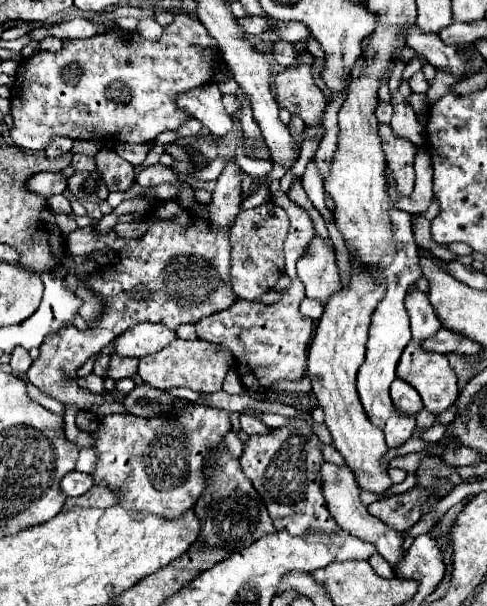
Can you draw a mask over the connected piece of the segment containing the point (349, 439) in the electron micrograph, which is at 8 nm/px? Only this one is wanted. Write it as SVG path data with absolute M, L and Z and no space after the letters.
M352 255L350 281L348 285L342 285L340 291L332 293L330 299L326 301L324 313L318 319L308 353L308 377L312 381L312 391L324 409L326 415L324 423L332 433L334 447L340 451L348 467L354 471L356 483L362 489L374 493L384 493L388 487L392 487L388 473L380 467L380 457L388 451L388 447L384 443L382 431L368 421L362 409L362 403L356 393L356 371L364 361L374 307L382 301L384 295L386 283L378 281L366 267L362 267L362 263L354 261Z

